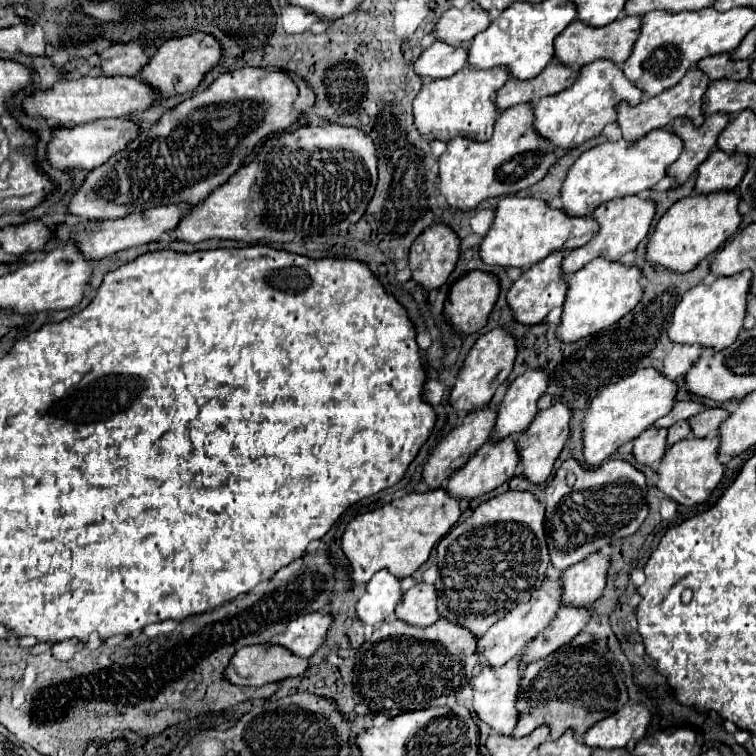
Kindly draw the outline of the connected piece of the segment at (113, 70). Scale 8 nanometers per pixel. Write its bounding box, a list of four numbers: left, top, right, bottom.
[100,42,150,76]

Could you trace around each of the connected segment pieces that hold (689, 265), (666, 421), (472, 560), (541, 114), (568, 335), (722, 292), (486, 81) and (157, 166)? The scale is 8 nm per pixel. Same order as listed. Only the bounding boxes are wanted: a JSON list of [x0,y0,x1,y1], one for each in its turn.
[[646,192,742,272],[656,400,706,428],[436,490,550,636],[534,60,644,148],[556,256,644,342],[668,270,752,348],[414,66,510,142],[70,68,316,220]]

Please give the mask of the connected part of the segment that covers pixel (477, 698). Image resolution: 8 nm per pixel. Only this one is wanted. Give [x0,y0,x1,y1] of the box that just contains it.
[470,654,526,734]

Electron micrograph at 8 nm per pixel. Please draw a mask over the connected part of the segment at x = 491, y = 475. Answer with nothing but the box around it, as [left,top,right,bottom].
[446,436,520,500]

